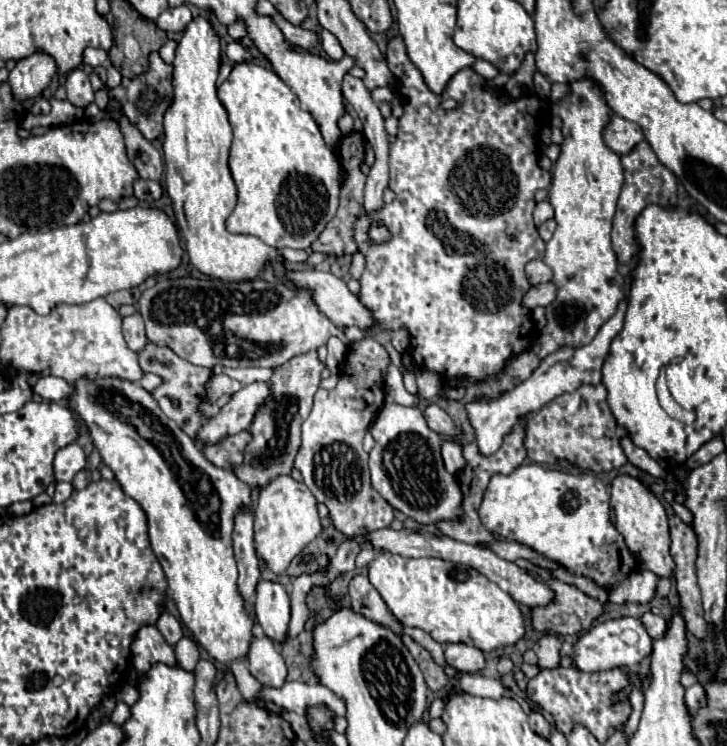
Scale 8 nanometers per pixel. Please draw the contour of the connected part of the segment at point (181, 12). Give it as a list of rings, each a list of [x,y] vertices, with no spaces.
[[[186,5],[174,7],[174,9],[166,9],[158,19],[156,25],[162,31],[182,31],[186,27],[186,23],[192,19],[192,13]]]

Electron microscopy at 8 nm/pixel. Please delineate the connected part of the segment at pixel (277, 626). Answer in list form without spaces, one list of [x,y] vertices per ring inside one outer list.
[[[264,581],[258,585],[256,597],[256,621],[264,629],[264,635],[274,643],[284,643],[288,637],[290,621],[290,599],[280,583]]]

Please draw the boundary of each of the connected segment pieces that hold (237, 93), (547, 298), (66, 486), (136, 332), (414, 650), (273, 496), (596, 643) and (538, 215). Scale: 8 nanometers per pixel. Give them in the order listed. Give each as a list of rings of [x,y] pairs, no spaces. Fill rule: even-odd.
[[[254,63],[234,65],[230,77],[218,87],[218,97],[234,129],[228,165],[238,189],[238,205],[226,221],[228,231],[254,235],[278,251],[284,247],[310,249],[312,241],[334,219],[340,191],[340,165],[324,143],[314,117],[298,107],[296,93],[274,71]]]
[[[548,281],[548,283],[542,283],[542,285],[532,285],[530,291],[524,295],[522,305],[526,305],[528,309],[540,307],[540,305],[546,307],[554,299],[556,299],[556,285],[552,281]]]
[[[62,481],[56,483],[56,493],[54,493],[53,502],[62,503],[64,499],[68,499],[72,495],[72,491],[74,491],[74,487],[70,483],[62,483]]]
[[[136,313],[132,317],[124,317],[122,333],[124,333],[128,349],[132,349],[134,353],[140,353],[140,349],[144,349],[146,335],[144,335],[144,321],[142,321],[140,313]]]
[[[404,635],[402,639],[404,639],[406,647],[410,649],[410,653],[414,655],[416,663],[420,665],[420,669],[422,669],[422,673],[424,673],[424,679],[426,679],[428,687],[430,687],[432,691],[442,691],[442,689],[450,683],[450,677],[444,673],[444,669],[442,669],[440,665],[436,665],[434,659],[432,659],[432,655],[430,655],[422,645],[414,643],[408,635]]]
[[[278,477],[268,487],[260,491],[256,509],[254,509],[254,545],[260,559],[266,561],[266,569],[276,575],[286,573],[290,561],[302,553],[302,549],[316,539],[320,533],[320,517],[316,511],[316,499],[304,483],[294,481],[292,477]]]
[[[620,617],[612,621],[604,621],[600,625],[594,625],[588,633],[584,633],[578,643],[574,645],[574,665],[580,671],[592,673],[592,671],[606,671],[614,667],[630,667],[640,663],[644,657],[652,653],[652,639],[646,633],[640,619],[634,617]]]
[[[542,201],[542,203],[536,205],[536,209],[534,209],[534,223],[536,223],[536,225],[542,225],[544,221],[548,221],[548,219],[552,219],[552,217],[554,217],[554,213],[552,213],[550,201]]]

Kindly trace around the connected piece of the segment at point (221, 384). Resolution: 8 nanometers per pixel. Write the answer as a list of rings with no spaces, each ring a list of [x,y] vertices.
[[[214,375],[214,377],[210,377],[210,381],[206,385],[204,399],[210,401],[210,403],[216,403],[218,397],[234,395],[240,389],[242,389],[242,385],[238,381],[234,381],[234,379],[230,379],[228,375]]]

